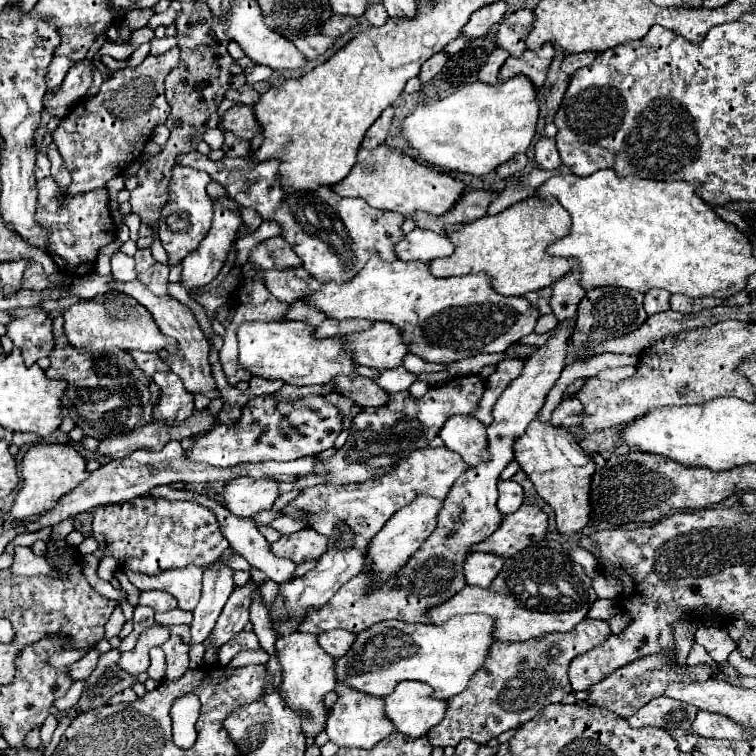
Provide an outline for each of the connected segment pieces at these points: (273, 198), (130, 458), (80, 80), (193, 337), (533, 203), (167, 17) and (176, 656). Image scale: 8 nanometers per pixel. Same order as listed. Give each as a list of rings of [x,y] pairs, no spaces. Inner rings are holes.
[[[250,150],[248,156],[242,158],[224,156],[222,160],[212,162],[200,152],[188,152],[180,154],[176,164],[208,172],[212,180],[226,188],[228,196],[238,206],[256,210],[262,220],[278,222],[282,228],[280,236],[302,260],[302,266],[308,268],[308,272],[312,272],[312,276],[316,276],[320,282],[350,280],[374,252],[380,254],[382,260],[396,260],[394,244],[402,238],[400,224],[406,220],[406,216],[400,216],[398,212],[380,212],[378,208],[364,204],[360,198],[342,198],[328,186],[288,194],[278,176],[278,168],[282,164],[278,158],[256,162],[254,150]]]
[[[171,440],[162,450],[158,452],[148,452],[148,450],[136,450],[132,454],[128,454],[122,460],[110,460],[108,464],[100,466],[98,470],[90,472],[88,478],[76,486],[76,490],[72,490],[72,494],[64,494],[60,498],[60,502],[48,510],[38,522],[28,524],[26,528],[30,532],[36,532],[44,526],[54,526],[62,520],[66,520],[68,516],[76,516],[80,512],[98,508],[98,506],[106,506],[106,504],[118,504],[118,502],[126,502],[138,496],[146,496],[154,486],[162,486],[162,484],[170,484],[170,482],[190,482],[192,474],[198,474],[198,480],[204,478],[204,474],[196,472],[196,464],[190,466],[185,463],[184,450],[179,441]],[[172,444],[172,446],[170,446]],[[173,467],[173,468],[172,468]]]
[[[88,58],[76,62],[68,70],[62,88],[56,94],[56,100],[52,100],[52,104],[48,104],[48,100],[44,102],[46,110],[52,112],[52,116],[56,116],[56,118],[64,118],[68,114],[70,106],[86,96],[88,88],[92,86],[92,72],[94,72],[94,62],[90,62]]]
[[[138,278],[132,280],[132,282],[110,280],[108,286],[110,286],[112,290],[124,292],[124,294],[132,296],[134,300],[138,300],[138,302],[152,314],[158,330],[160,330],[164,336],[170,336],[170,338],[174,338],[174,340],[178,342],[178,350],[176,350],[174,354],[162,350],[160,356],[164,356],[164,360],[168,360],[168,366],[170,366],[172,372],[176,372],[180,378],[184,378],[184,386],[186,386],[192,394],[202,392],[202,394],[206,394],[208,398],[216,398],[216,396],[218,396],[218,392],[216,392],[216,382],[214,382],[214,378],[212,378],[210,362],[208,362],[208,350],[210,350],[210,346],[208,346],[208,340],[206,340],[206,336],[202,334],[202,330],[200,330],[200,326],[198,326],[192,310],[190,310],[186,304],[182,304],[182,302],[170,298],[170,296],[156,296],[156,294],[152,294],[152,292],[148,290],[148,286],[142,284]]]
[[[526,198],[496,216],[478,218],[462,226],[462,230],[450,232],[448,238],[456,248],[454,254],[448,258],[436,258],[428,262],[428,268],[438,278],[486,272],[492,280],[492,288],[498,294],[524,296],[532,290],[540,290],[552,284],[556,276],[564,276],[564,272],[570,272],[576,266],[572,258],[556,258],[546,254],[546,248],[554,240],[564,236],[568,228],[570,214],[566,208],[562,208],[560,202],[552,198],[548,200]]]
[[[172,2],[172,4],[170,4],[170,8],[168,8],[166,12],[162,12],[162,14],[154,14],[154,16],[150,18],[148,26],[150,26],[152,30],[156,30],[160,24],[164,24],[164,26],[172,24],[172,22],[176,20],[176,16],[178,16],[180,8],[182,8],[182,4],[180,4],[180,2]]]
[[[166,640],[162,644],[162,650],[164,650],[166,662],[168,662],[166,678],[168,680],[180,678],[188,670],[188,650],[190,650],[190,646],[184,644],[182,640]]]

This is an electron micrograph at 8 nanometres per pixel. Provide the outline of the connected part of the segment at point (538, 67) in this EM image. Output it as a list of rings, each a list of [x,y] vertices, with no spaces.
[[[544,44],[544,48],[540,48],[540,52],[526,50],[518,58],[508,58],[504,62],[504,66],[500,68],[500,82],[506,82],[516,74],[524,74],[532,80],[534,88],[540,88],[546,80],[546,72],[552,62],[552,56],[554,56],[552,44]]]

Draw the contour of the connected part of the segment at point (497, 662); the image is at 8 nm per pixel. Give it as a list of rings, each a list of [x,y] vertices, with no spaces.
[[[582,620],[574,630],[564,632],[564,634],[552,632],[552,634],[544,634],[544,636],[524,640],[524,642],[500,642],[500,640],[492,642],[492,648],[488,652],[484,666],[470,678],[468,688],[446,700],[448,708],[446,708],[442,722],[436,724],[426,734],[430,744],[446,748],[446,746],[456,746],[464,738],[470,738],[478,744],[488,744],[498,734],[512,730],[512,728],[518,728],[520,724],[528,722],[532,716],[536,716],[536,712],[540,712],[540,708],[554,704],[554,702],[560,702],[566,694],[572,692],[572,688],[568,684],[568,664],[572,662],[572,658],[576,658],[576,656],[596,648],[598,644],[602,644],[608,636],[610,636],[608,622]]]

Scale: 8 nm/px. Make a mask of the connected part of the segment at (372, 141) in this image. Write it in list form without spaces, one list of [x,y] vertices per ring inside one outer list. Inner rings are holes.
[[[388,106],[388,108],[380,114],[380,118],[368,128],[368,132],[366,132],[364,140],[362,140],[362,148],[372,150],[372,148],[376,148],[376,146],[380,146],[380,144],[384,142],[384,138],[386,138],[386,134],[388,134],[388,128],[390,128],[390,122],[392,122],[392,116],[394,116],[394,108]]]

